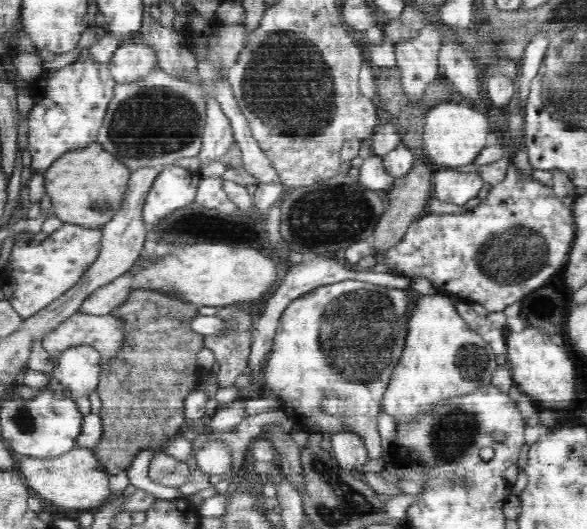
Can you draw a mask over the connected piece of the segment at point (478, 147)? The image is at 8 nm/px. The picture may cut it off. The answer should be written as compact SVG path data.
M444 102L433 106L425 118L423 140L431 160L439 168L468 165L488 146L492 134L493 114L474 109L469 103Z

